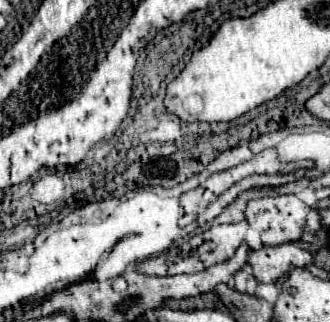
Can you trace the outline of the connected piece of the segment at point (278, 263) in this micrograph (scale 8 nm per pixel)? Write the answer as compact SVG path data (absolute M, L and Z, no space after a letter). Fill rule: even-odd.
M287 242L275 248L263 246L259 250L251 250L247 262L253 268L253 276L257 278L257 282L275 282L281 274L297 266L307 266L311 264L311 260L311 252L301 250L295 242Z

